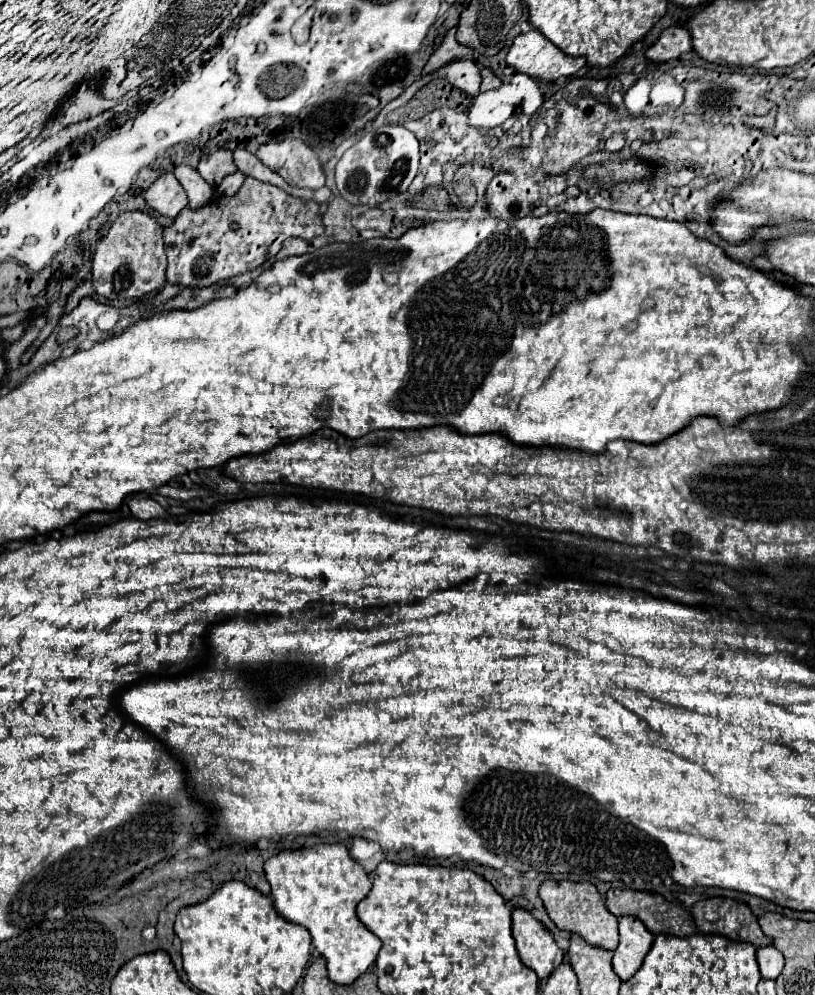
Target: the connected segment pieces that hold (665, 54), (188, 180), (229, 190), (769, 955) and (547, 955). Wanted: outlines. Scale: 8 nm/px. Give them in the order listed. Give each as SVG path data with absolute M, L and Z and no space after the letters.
M668 27L646 49L646 59L656 61L656 63L664 63L664 61L670 61L670 59L678 59L686 51L692 51L690 33L682 27Z
M178 165L174 169L174 175L182 183L182 187L186 189L192 209L206 205L212 199L214 191L210 189L210 185L206 185L206 181L200 177L200 173L196 173L196 169L192 169L188 165Z
M236 171L234 175L228 175L228 177L220 183L218 191L220 191L222 195L234 195L234 193L242 187L242 183L244 183L244 175L242 175L240 171Z
M760 947L756 951L758 957L758 965L760 965L760 973L762 979L776 979L782 973L784 967L784 957L776 947Z
M514 909L512 935L522 963L534 969L540 979L550 977L550 973L562 963L562 951L554 937L526 909Z

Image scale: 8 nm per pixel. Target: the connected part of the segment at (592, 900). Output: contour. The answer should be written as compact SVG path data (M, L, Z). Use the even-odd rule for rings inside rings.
M544 881L538 889L538 895L548 911L548 917L558 929L578 933L584 941L602 949L618 947L618 917L606 909L604 899L592 883L570 883L570 881Z

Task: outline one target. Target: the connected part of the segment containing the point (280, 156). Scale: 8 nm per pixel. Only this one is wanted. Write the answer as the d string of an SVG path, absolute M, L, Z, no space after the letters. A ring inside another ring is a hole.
M302 139L270 141L258 149L258 159L296 187L324 187L324 171L318 155Z

